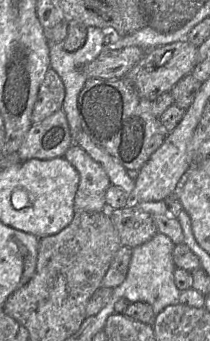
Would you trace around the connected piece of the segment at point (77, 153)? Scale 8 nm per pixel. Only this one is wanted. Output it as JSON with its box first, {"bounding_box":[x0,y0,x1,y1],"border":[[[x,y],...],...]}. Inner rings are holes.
{"bounding_box":[64,143,111,213],"border":[[[75,143],[65,152],[64,158],[79,174],[74,213],[75,211],[107,211],[105,193],[111,182],[104,169]]]}

